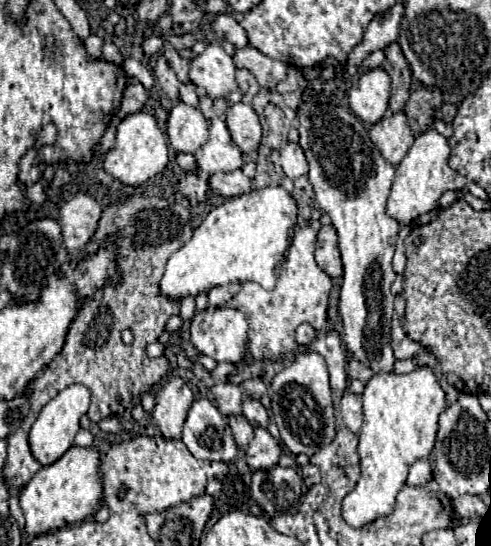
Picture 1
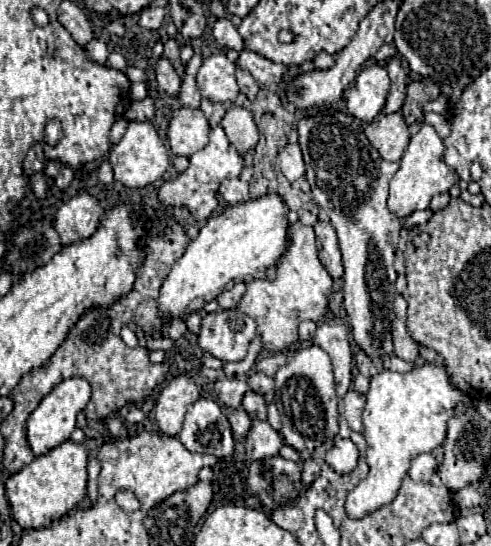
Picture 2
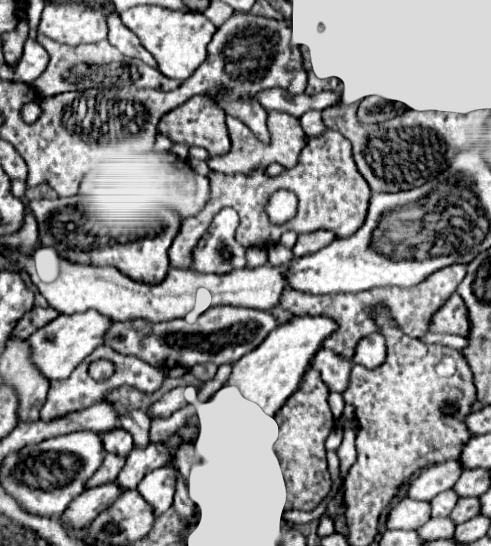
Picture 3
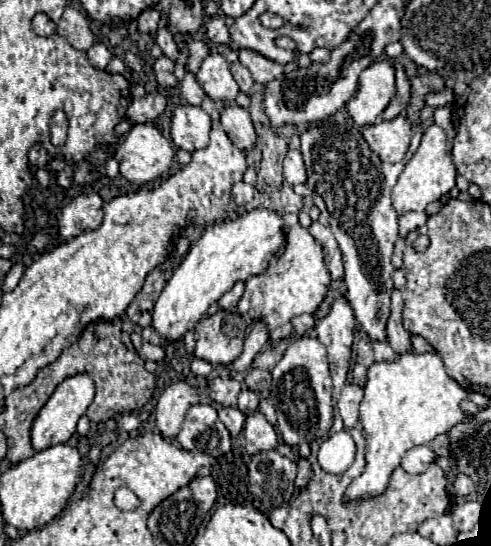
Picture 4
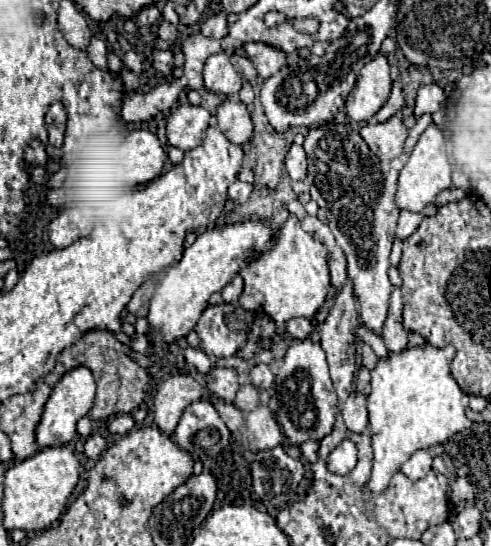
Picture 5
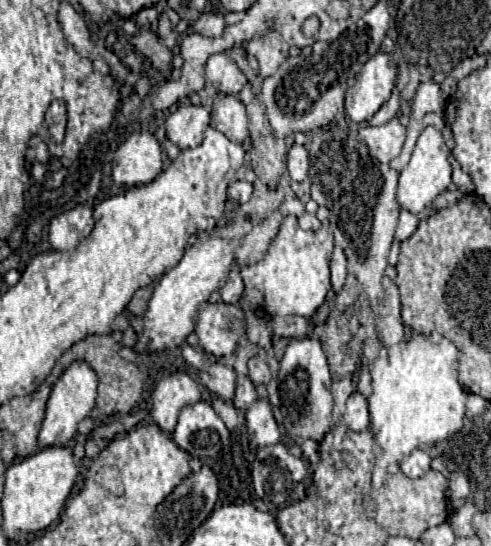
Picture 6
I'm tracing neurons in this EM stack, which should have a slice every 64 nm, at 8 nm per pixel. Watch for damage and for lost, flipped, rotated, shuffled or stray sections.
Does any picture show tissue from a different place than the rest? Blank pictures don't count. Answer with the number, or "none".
3

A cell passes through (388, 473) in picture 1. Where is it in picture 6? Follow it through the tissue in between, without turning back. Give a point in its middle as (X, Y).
(417, 400)

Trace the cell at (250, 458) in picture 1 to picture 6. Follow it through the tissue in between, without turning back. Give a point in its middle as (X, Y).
(265, 432)

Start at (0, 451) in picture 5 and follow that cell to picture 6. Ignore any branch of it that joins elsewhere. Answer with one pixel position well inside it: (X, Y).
(10, 453)

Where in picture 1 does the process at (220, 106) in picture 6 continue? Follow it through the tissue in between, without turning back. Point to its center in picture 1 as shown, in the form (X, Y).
(244, 125)

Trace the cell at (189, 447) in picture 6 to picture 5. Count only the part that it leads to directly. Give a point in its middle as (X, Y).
(202, 432)

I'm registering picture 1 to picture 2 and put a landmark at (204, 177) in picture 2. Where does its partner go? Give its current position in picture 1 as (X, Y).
(205, 169)

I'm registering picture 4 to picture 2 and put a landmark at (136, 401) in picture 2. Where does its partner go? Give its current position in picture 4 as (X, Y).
(137, 405)

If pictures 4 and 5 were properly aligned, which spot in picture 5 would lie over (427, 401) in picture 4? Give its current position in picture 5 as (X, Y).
(429, 407)

